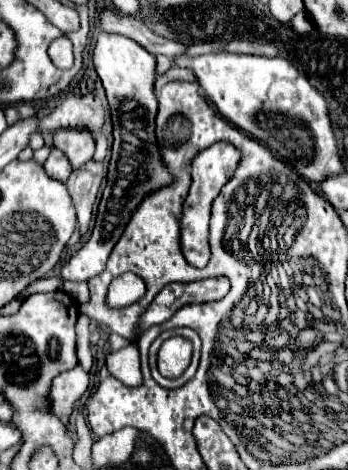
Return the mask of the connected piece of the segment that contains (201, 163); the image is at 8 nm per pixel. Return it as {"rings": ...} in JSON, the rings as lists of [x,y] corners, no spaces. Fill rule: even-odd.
{"rings":[[[227,141],[213,143],[211,147],[207,147],[203,153],[199,153],[195,157],[195,165],[191,169],[193,185],[189,189],[189,197],[185,201],[183,221],[181,221],[183,255],[195,267],[205,267],[209,257],[211,257],[211,247],[209,247],[209,213],[211,213],[211,205],[213,205],[215,197],[219,195],[221,187],[233,177],[237,165],[239,165],[239,159],[241,159],[241,151],[235,145],[227,143]]]}

